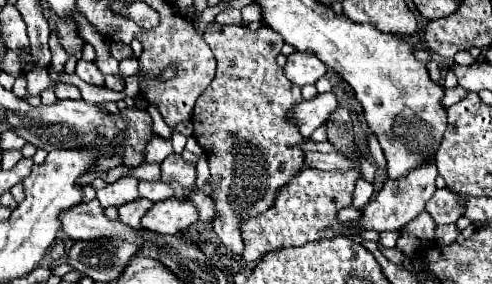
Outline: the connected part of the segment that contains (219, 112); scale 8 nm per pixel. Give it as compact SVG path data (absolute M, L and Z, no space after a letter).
M211 23L203 39L217 59L217 73L195 103L191 117L193 137L203 147L211 169L211 199L217 209L213 231L227 249L241 255L245 249L241 221L265 213L273 205L277 189L303 169L303 137L291 117L293 107L303 97L301 87L285 79L275 61L285 41L273 29L251 31L249 27Z

